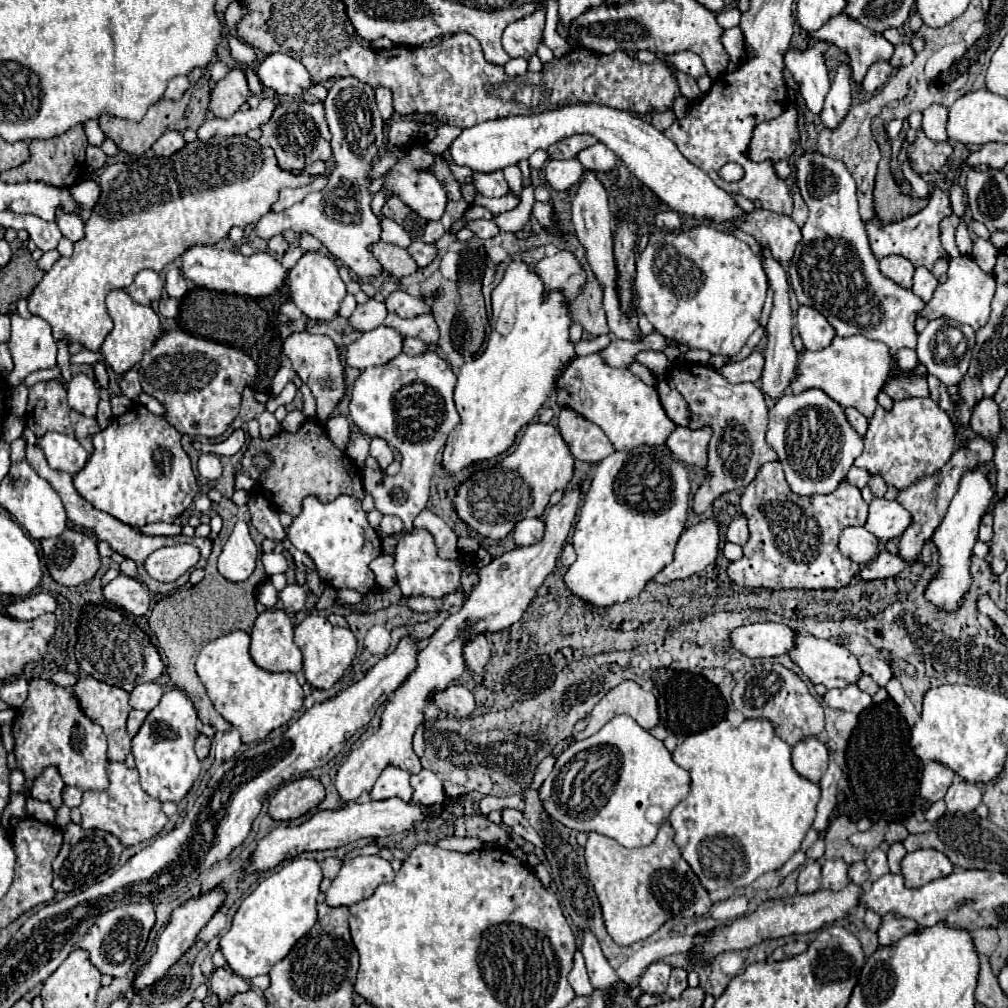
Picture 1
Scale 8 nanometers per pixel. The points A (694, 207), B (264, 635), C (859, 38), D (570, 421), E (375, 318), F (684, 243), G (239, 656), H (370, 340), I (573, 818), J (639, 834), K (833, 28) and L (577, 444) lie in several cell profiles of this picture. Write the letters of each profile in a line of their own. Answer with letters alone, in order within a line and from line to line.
A
B
C K
D L
E
F
G
H
I J

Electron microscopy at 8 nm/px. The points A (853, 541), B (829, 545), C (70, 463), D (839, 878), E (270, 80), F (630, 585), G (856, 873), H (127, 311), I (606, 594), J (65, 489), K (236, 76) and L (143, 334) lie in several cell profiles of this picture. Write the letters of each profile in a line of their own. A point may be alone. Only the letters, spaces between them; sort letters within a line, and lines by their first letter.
A
B
C
D
E
F I
G
H L
J
K

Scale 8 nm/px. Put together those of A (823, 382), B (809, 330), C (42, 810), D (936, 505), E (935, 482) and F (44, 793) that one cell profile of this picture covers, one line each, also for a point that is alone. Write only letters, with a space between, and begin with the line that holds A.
A
B
C
D E
F

